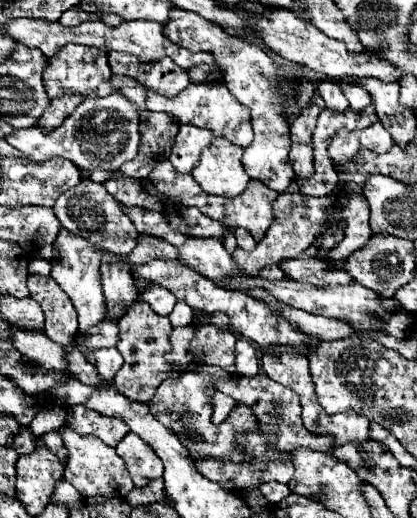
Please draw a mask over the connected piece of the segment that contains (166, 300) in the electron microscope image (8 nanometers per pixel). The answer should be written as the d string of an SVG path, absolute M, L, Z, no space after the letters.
M149 285L149 289L141 291L141 299L151 305L151 309L159 315L169 315L177 303L175 295L161 285Z

